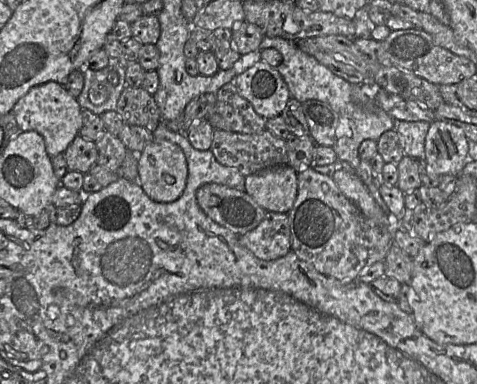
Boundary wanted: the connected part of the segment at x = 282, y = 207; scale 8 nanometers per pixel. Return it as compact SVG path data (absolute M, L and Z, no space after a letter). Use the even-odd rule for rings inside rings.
M289 165L275 166L245 177L245 191L267 212L289 213L298 194L298 173Z

